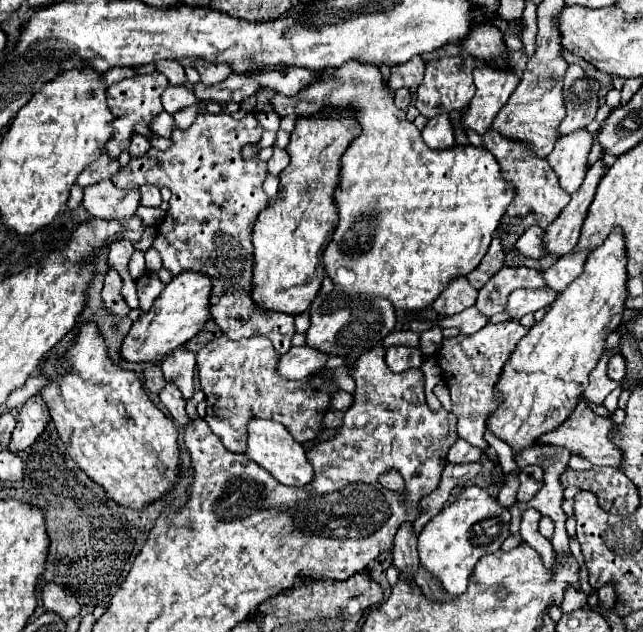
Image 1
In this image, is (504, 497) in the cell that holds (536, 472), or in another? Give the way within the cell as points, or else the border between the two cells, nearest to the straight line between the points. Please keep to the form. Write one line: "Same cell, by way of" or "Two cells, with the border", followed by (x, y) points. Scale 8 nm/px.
Two cells, with the border (517, 476), (517, 478), (519, 479), (517, 501)

